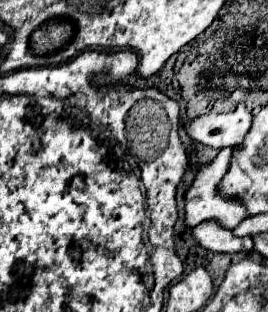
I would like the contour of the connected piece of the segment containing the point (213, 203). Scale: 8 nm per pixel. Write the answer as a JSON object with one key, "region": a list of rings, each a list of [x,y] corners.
{"region":[[[225,147],[225,149],[219,151],[219,155],[209,165],[205,165],[197,173],[195,183],[191,185],[191,189],[185,195],[185,223],[189,227],[195,227],[197,223],[203,223],[205,219],[217,219],[223,227],[235,229],[243,219],[247,219],[247,207],[245,207],[245,203],[241,199],[235,199],[235,197],[225,197],[221,193],[221,189],[219,189],[221,179],[229,171],[231,157],[233,157],[233,149],[231,147]]]}

